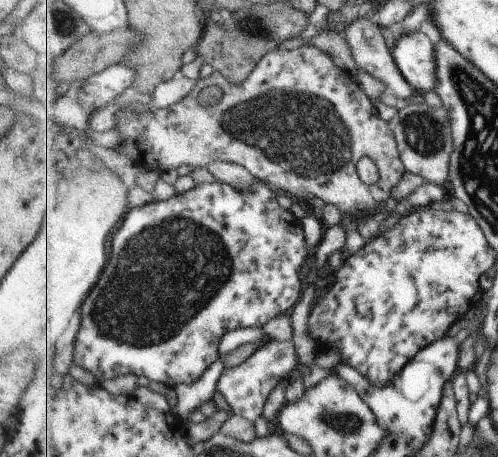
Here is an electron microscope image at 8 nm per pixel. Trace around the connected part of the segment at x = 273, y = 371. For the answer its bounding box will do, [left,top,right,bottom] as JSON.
[217,339,299,422]

